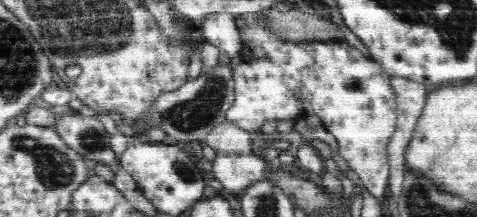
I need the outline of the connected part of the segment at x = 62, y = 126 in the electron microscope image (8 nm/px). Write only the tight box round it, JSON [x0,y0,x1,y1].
[53,113,118,170]

